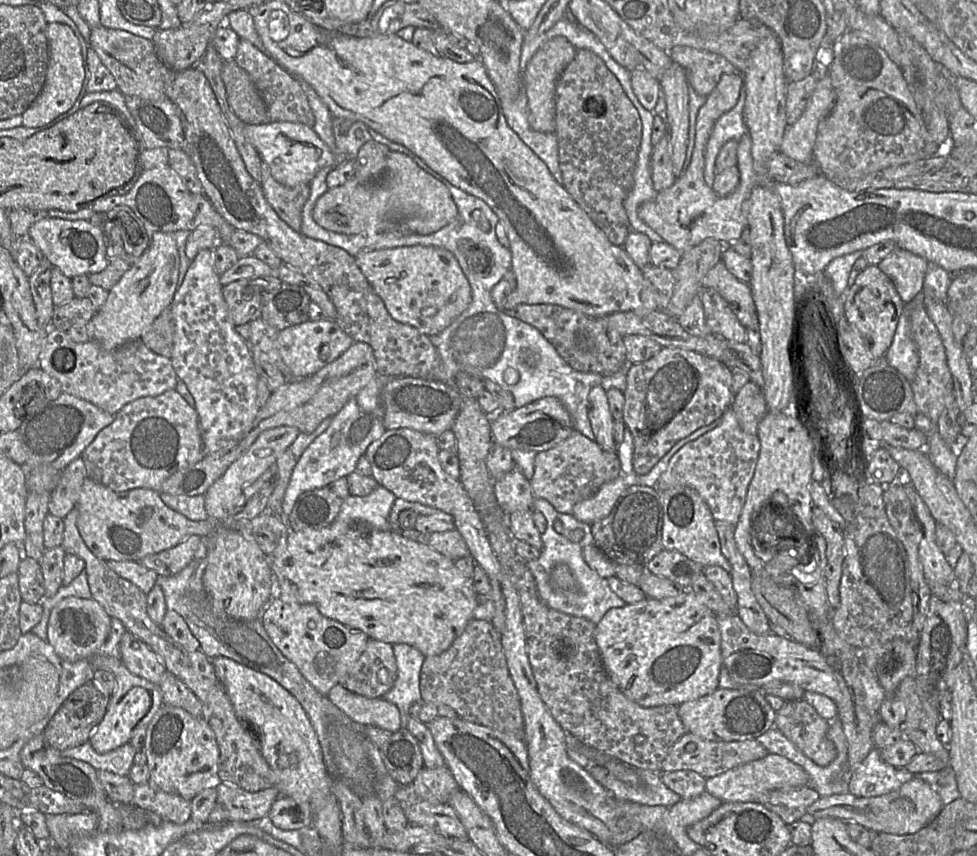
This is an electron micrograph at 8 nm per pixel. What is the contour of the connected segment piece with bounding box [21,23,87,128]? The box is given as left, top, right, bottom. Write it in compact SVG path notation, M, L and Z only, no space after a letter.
M50 23L46 28L49 46L49 62L44 86L34 102L21 115L22 125L28 128L44 126L59 115L80 103L79 95L85 78L86 62L82 57L81 45L73 30L61 23Z

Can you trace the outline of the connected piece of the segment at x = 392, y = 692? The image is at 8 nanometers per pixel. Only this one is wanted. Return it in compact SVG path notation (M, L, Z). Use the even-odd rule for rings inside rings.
M394 644L397 678L383 698L394 703L401 714L402 728L407 728L411 706L421 700L420 673L425 656L409 644Z

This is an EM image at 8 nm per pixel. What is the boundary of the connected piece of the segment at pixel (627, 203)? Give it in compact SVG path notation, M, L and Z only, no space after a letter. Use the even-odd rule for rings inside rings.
M632 102L637 109L642 122L642 140L638 151L638 159L634 169L634 182L624 201L624 207L630 223L630 231L646 234L651 241L660 240L654 231L638 218L637 209L643 202L656 197L657 191L653 187L650 161L654 146L651 143L653 114L639 102Z

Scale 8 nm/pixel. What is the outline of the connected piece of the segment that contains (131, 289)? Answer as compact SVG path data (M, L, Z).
M184 230L152 235L148 249L109 290L105 304L88 322L90 341L96 341L109 351L142 338L146 329L171 303L190 266L185 255L186 237Z

